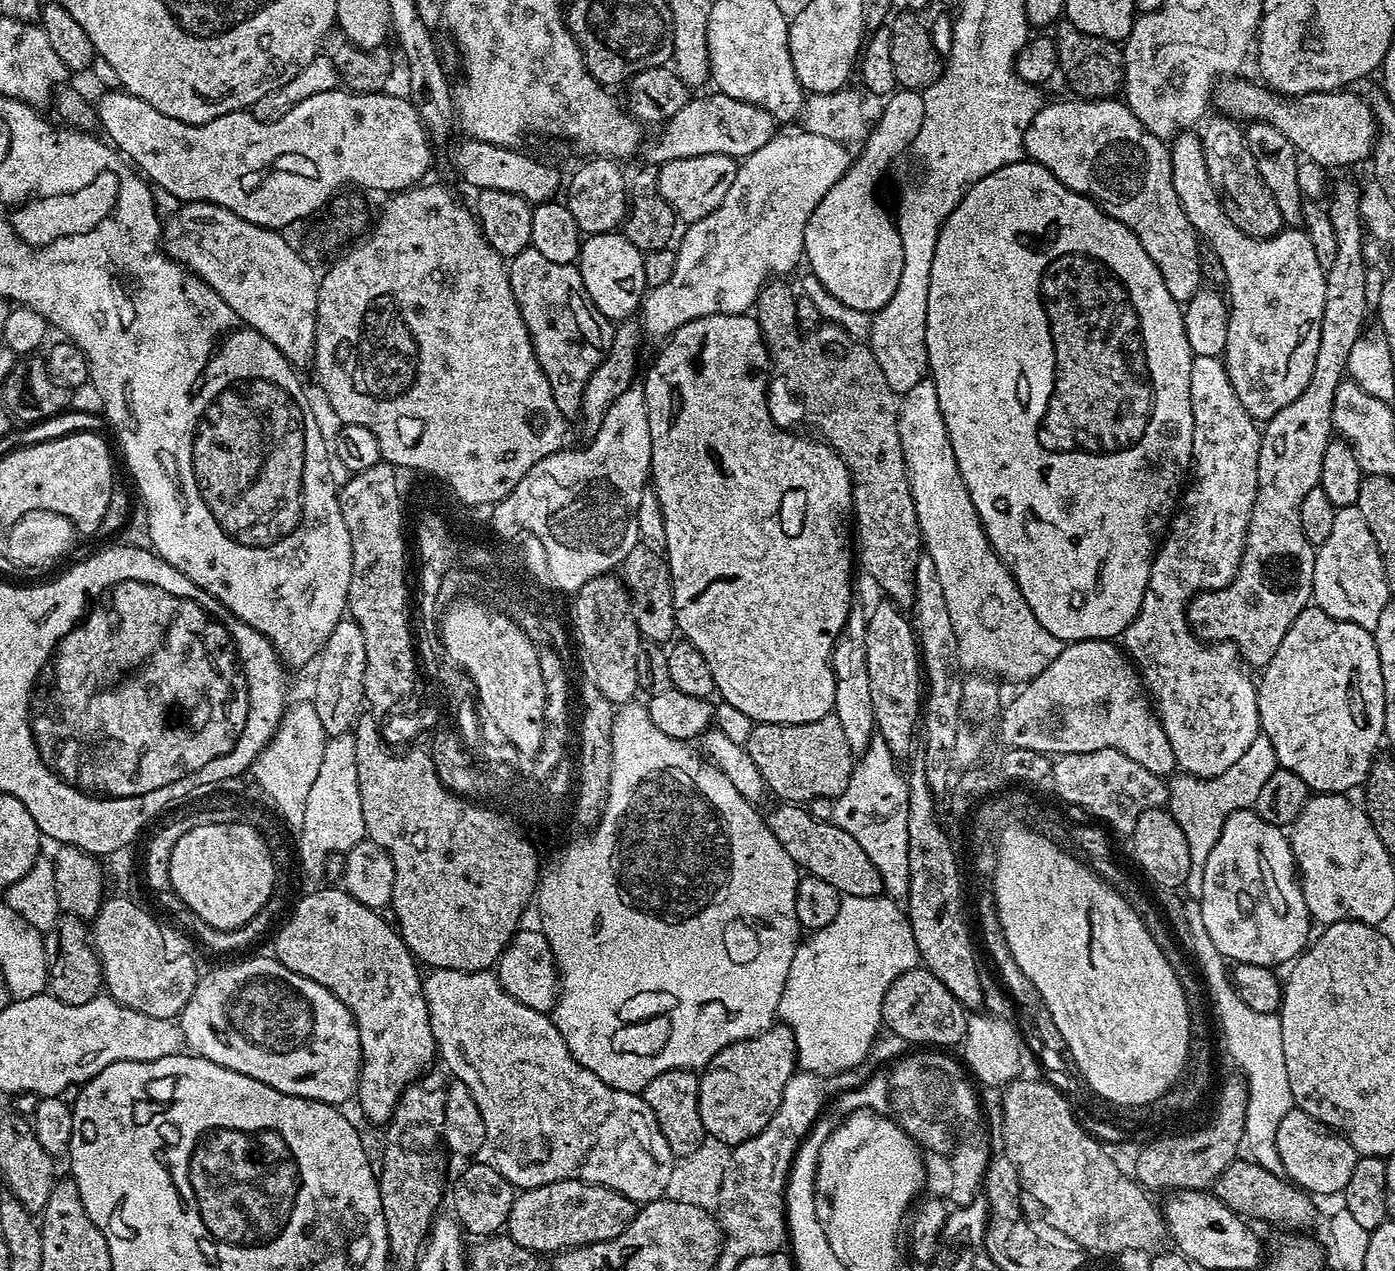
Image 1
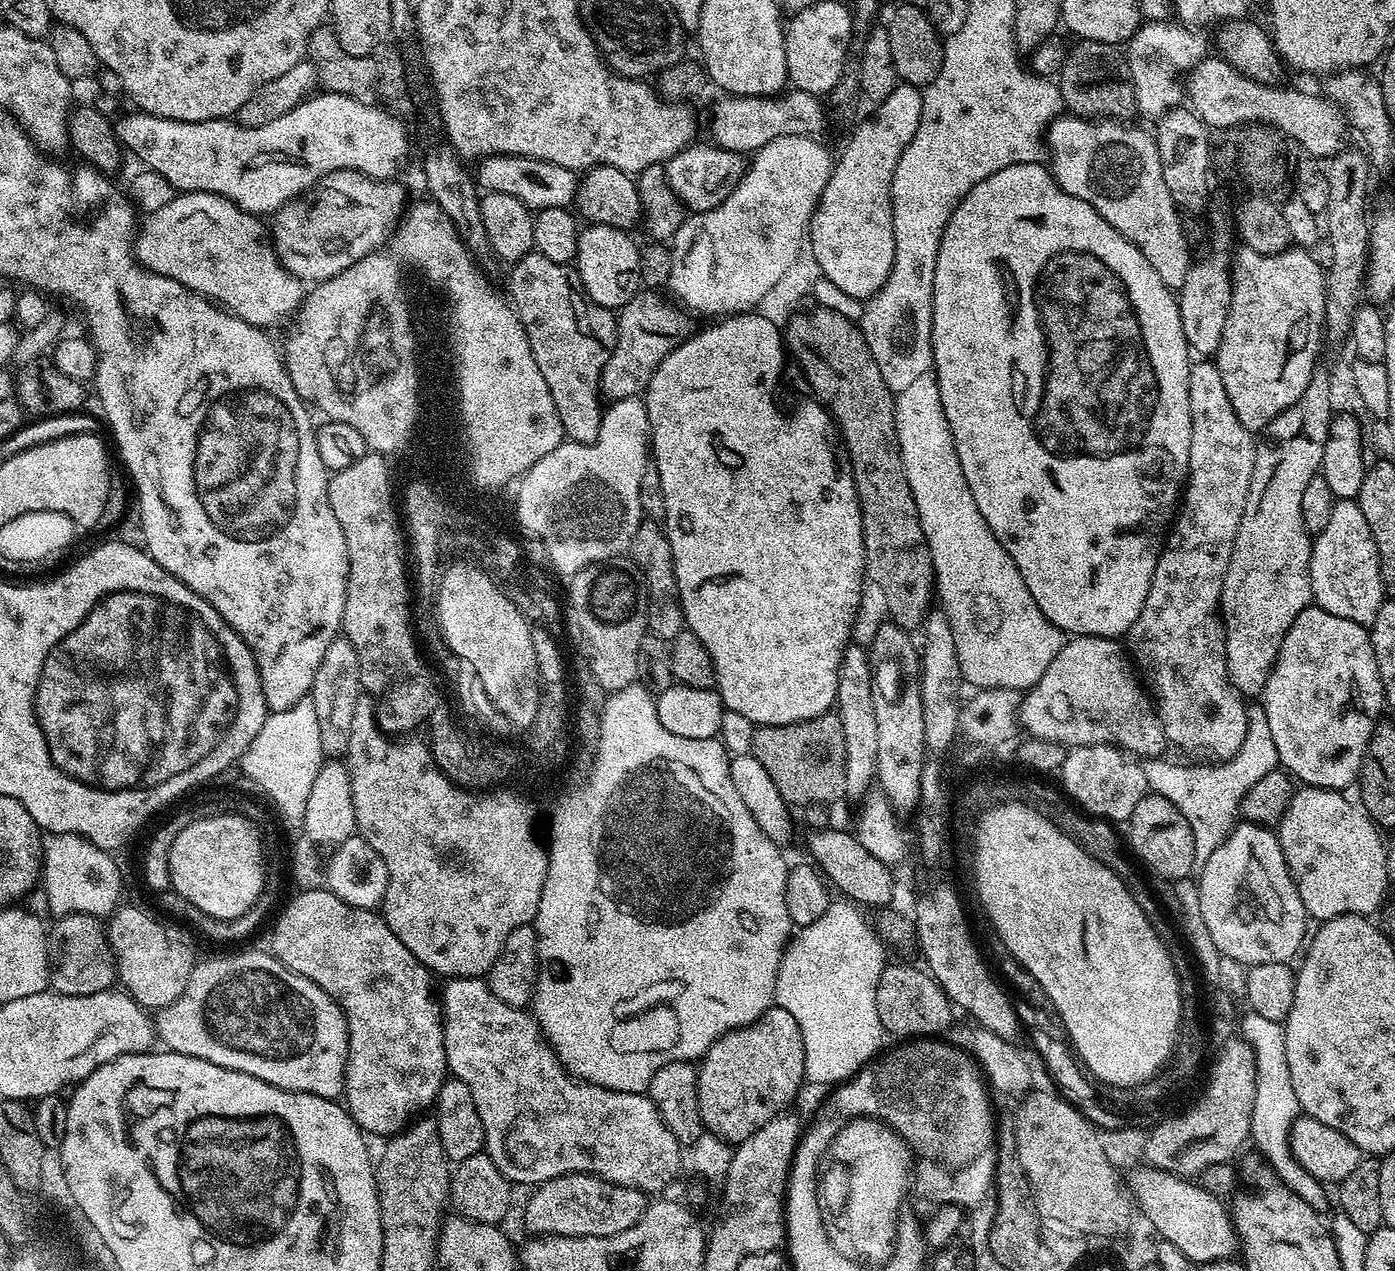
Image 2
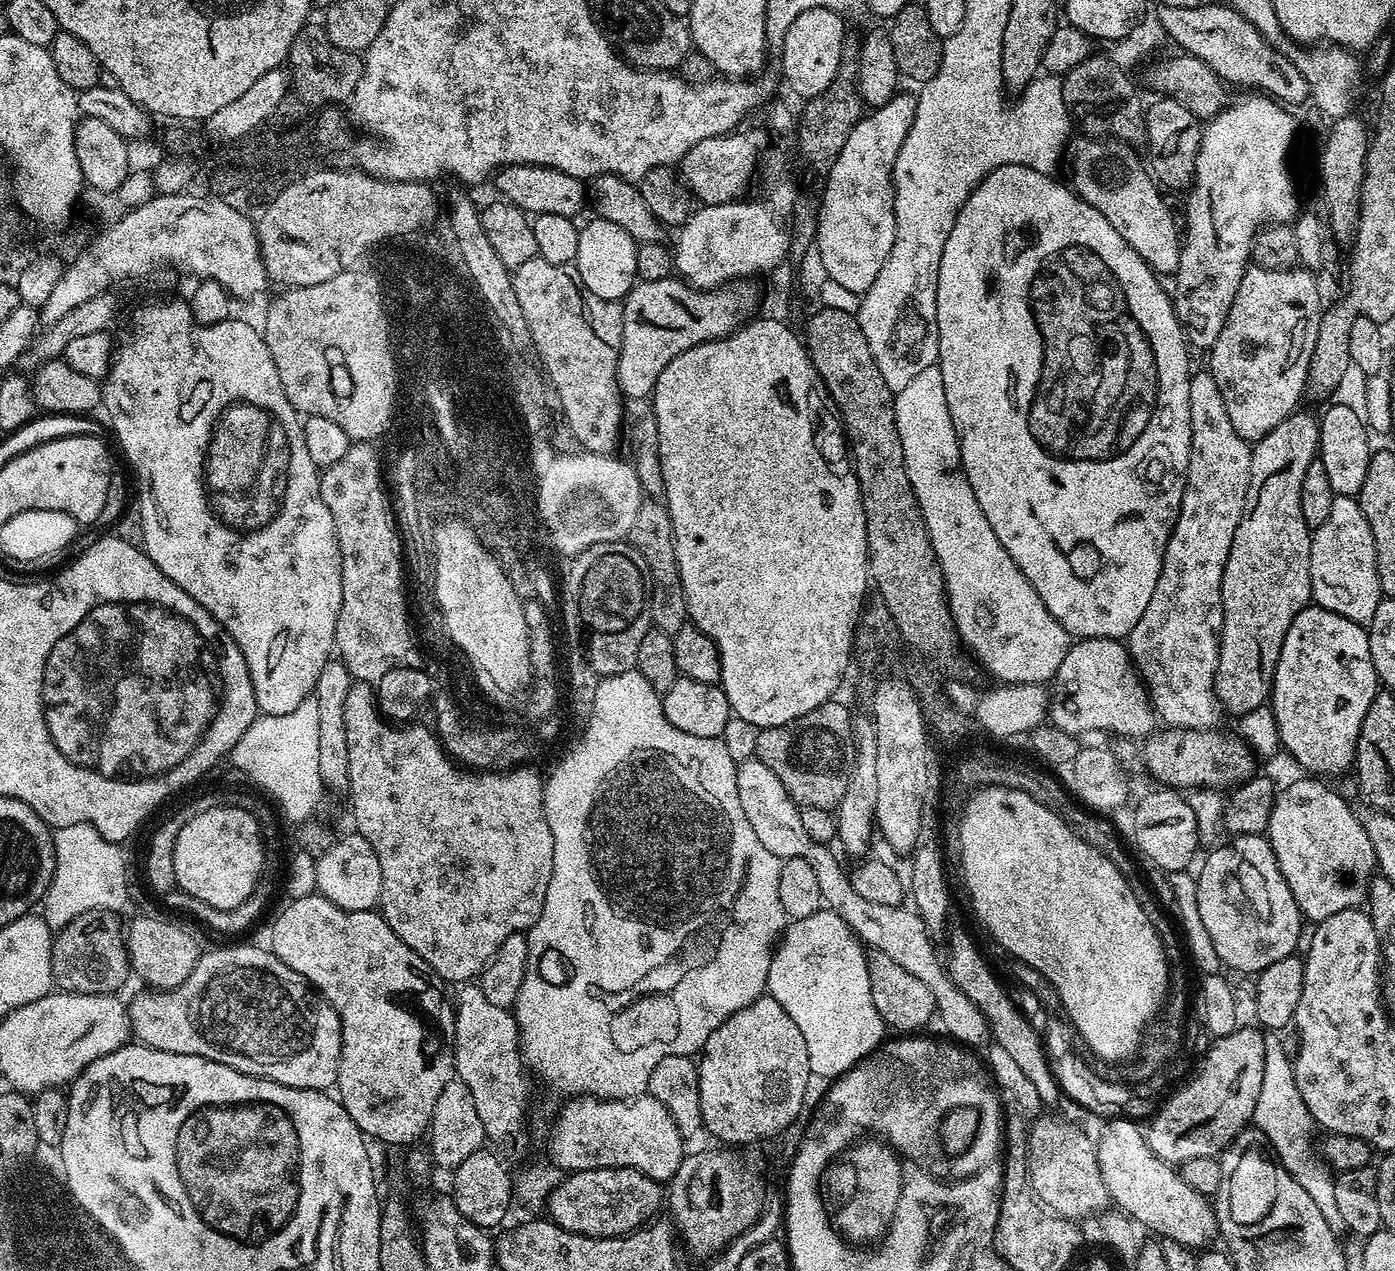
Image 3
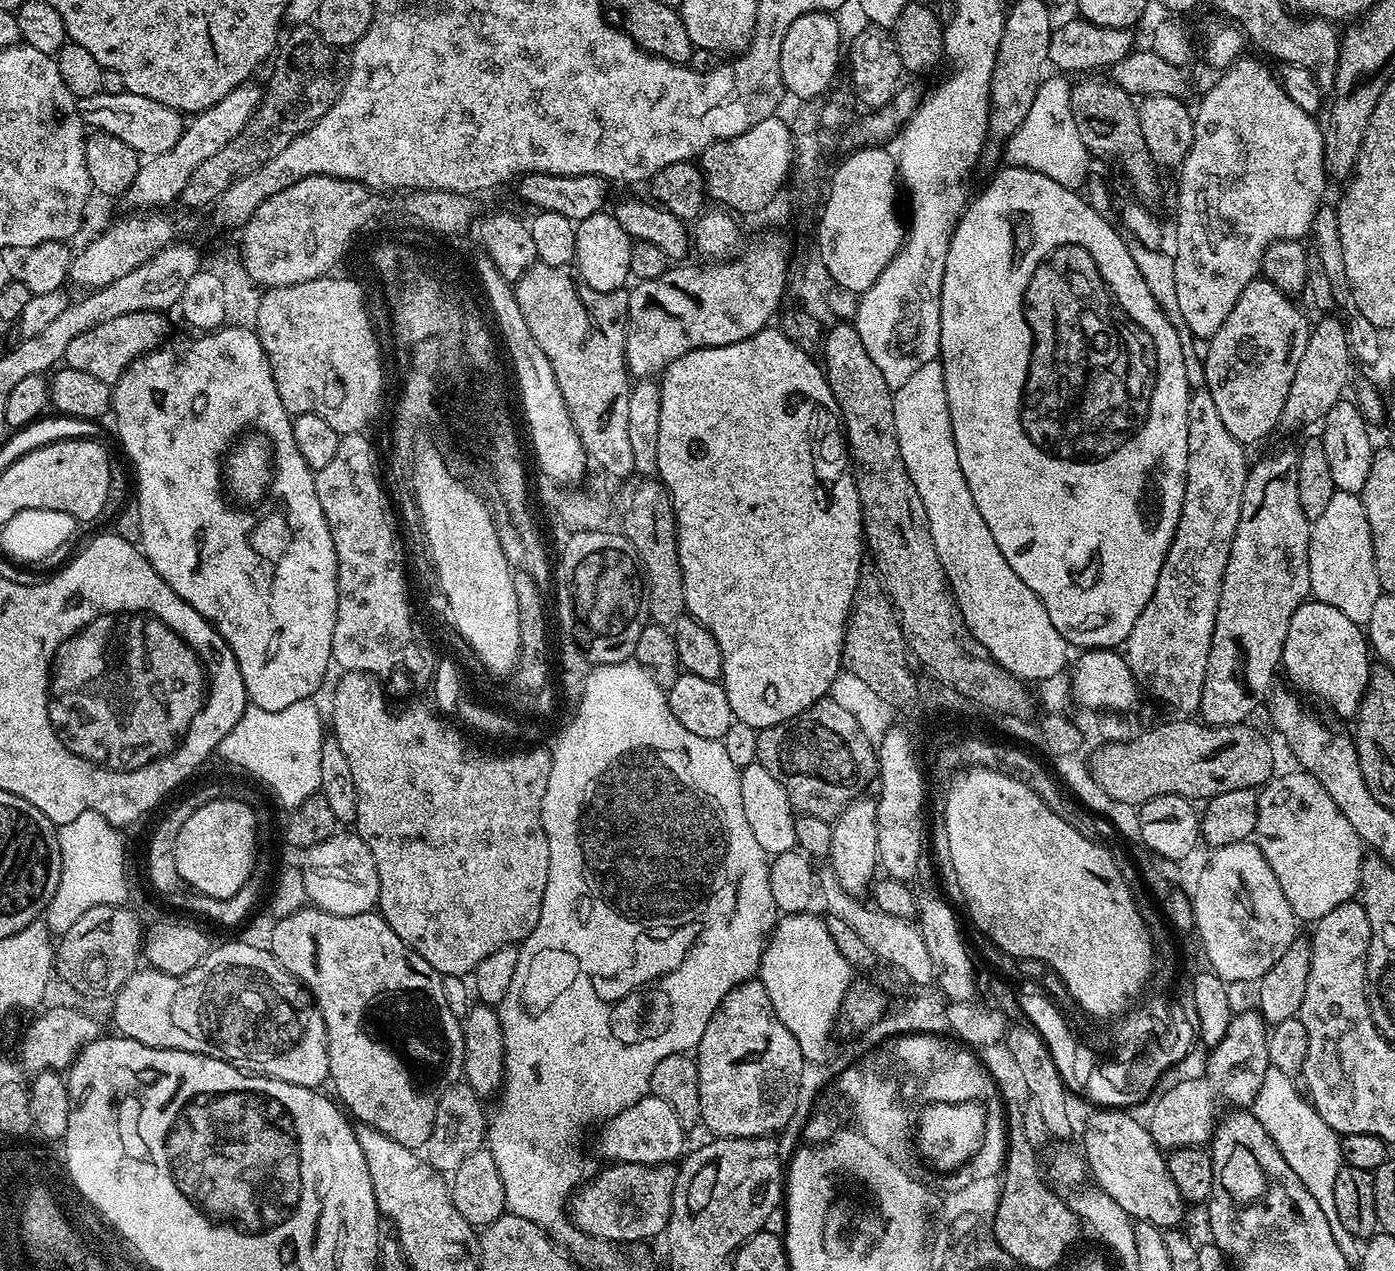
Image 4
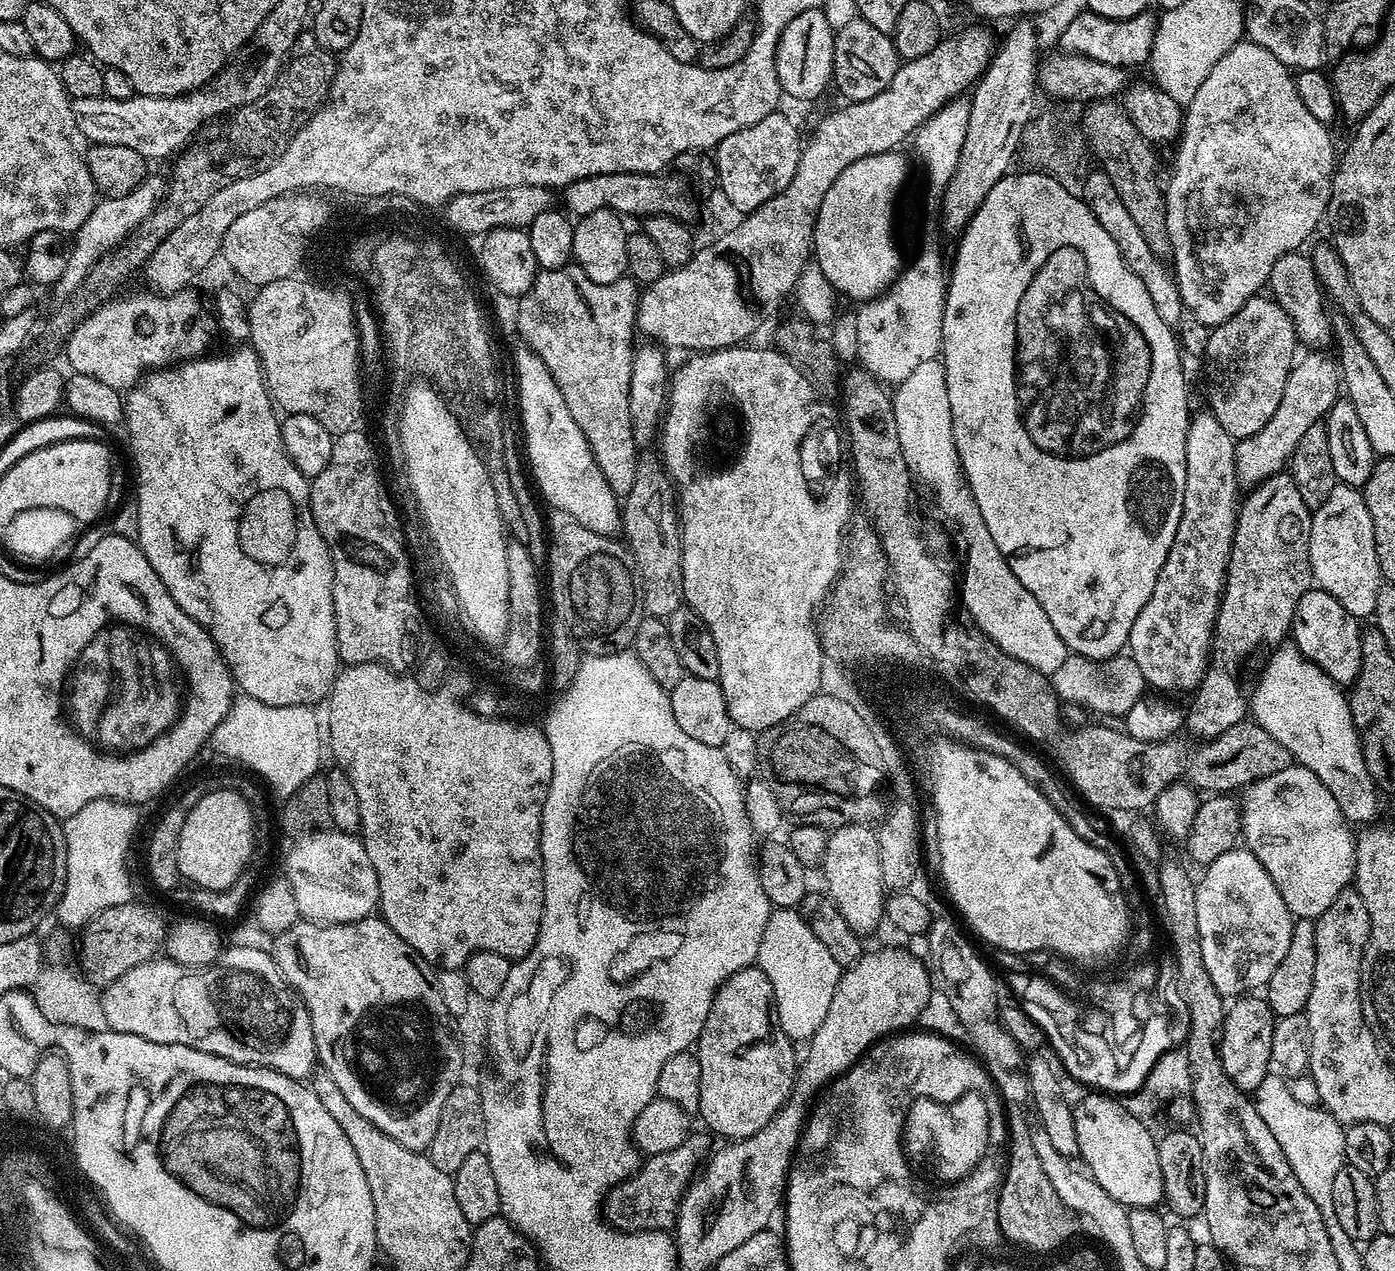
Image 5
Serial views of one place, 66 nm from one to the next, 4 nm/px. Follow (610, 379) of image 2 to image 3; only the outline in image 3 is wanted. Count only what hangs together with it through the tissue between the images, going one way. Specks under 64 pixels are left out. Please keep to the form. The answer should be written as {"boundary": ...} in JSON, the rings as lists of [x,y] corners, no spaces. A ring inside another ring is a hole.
{"boundary":[[[751,279],[734,280],[711,290],[693,288],[687,280],[640,280],[622,303],[622,342],[618,354],[618,386],[629,401],[651,397],[658,374],[678,354],[707,340],[723,340],[757,315],[762,292]]]}

